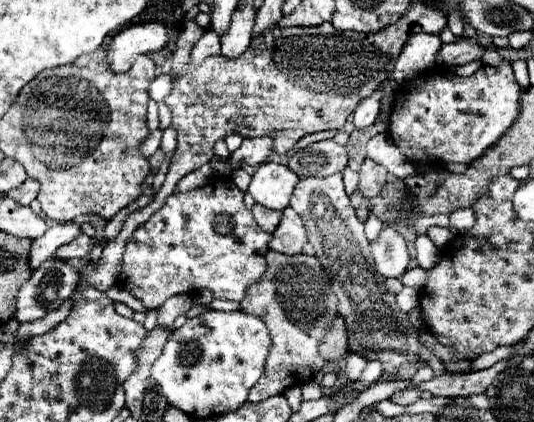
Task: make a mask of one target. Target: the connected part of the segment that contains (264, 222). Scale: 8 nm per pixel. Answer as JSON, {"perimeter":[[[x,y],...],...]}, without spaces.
{"perimeter":[[[257,203],[253,205],[251,213],[253,213],[255,221],[259,223],[259,227],[261,227],[261,229],[265,229],[265,231],[269,231],[269,233],[273,233],[273,231],[275,231],[275,227],[279,225],[279,219],[281,219],[281,211],[265,209],[263,205],[257,205]]]}

